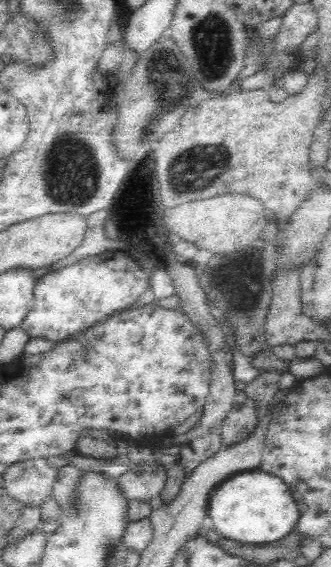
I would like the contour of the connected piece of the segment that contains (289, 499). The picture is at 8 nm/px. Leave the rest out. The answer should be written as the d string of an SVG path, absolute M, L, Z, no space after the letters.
M258 469L242 471L230 476L210 494L208 515L212 529L220 536L252 544L276 542L296 530L300 507L288 483L276 473Z

